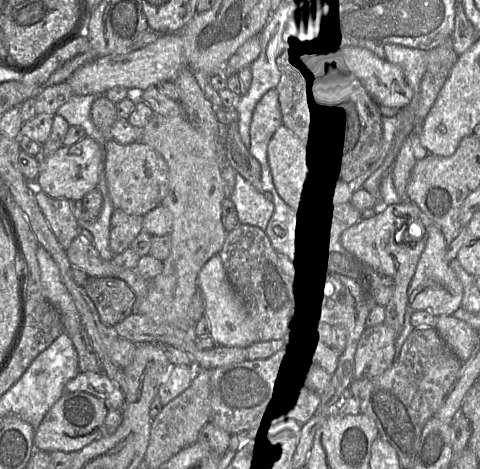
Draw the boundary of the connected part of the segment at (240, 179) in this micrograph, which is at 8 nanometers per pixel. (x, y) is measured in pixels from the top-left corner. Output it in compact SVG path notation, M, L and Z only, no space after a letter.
M240 173L236 174L236 184L230 193L236 206L240 223L246 223L266 229L274 210L274 204L266 194L257 189Z

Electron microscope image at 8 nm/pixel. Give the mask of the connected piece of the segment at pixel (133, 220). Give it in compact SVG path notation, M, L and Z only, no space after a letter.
M114 209L110 221L110 249L119 254L127 249L143 230L143 216L132 215L121 209Z

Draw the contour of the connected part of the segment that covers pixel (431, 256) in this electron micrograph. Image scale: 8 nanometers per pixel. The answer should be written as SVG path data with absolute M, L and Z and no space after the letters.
M435 224L429 226L424 249L407 291L408 307L414 311L428 311L438 317L452 315L461 307L463 286L445 257L446 246L447 243L439 227Z

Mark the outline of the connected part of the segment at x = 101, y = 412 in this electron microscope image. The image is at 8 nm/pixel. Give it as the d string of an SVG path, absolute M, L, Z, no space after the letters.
M65 392L49 409L33 436L37 450L52 452L79 452L102 436L102 427L108 409L99 398L87 392Z

